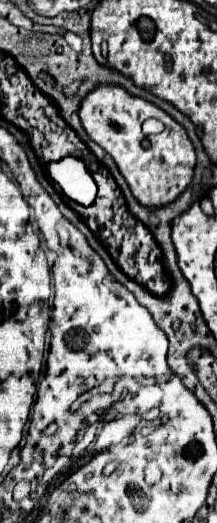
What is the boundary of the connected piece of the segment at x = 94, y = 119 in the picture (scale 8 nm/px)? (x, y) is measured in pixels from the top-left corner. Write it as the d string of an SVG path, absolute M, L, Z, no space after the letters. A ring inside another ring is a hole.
M96 86L80 102L80 122L88 136L100 144L118 164L120 174L126 178L134 198L144 206L162 206L172 202L192 180L192 170L196 164L194 146L184 130L168 112L156 108L144 98L132 96L122 86ZM146 118L158 118L164 122L166 130L160 136L144 136L142 122Z

